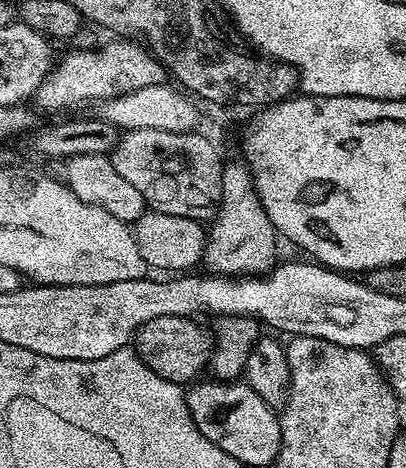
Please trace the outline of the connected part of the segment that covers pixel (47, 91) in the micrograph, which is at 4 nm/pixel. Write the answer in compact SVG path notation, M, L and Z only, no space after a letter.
M110 40L105 44L99 45L93 50L71 49L71 54L66 54L57 59L56 65L51 69L50 74L42 83L40 88L36 88L32 102L39 111L42 110L70 110L73 106L82 106L85 102L97 104L106 102L109 98L124 96L128 92L136 92L136 88L148 88L152 84L166 82L168 71L145 45L139 44L134 40Z

